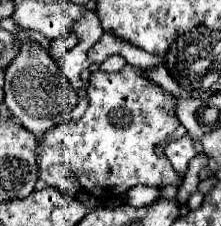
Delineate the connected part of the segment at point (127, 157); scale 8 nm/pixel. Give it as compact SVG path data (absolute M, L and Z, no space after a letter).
M124 65L124 69L116 73L108 71L94 71L88 81L88 109L80 121L64 121L52 127L44 141L38 145L38 173L40 179L48 185L60 185L60 179L68 177L68 171L80 185L94 197L114 197L126 193L130 187L136 185L150 185L150 187L166 187L182 183L182 177L172 171L172 163L168 163L166 155L158 155L154 149L178 129L180 119L172 115L172 93L160 89L148 71L136 71L136 67Z

